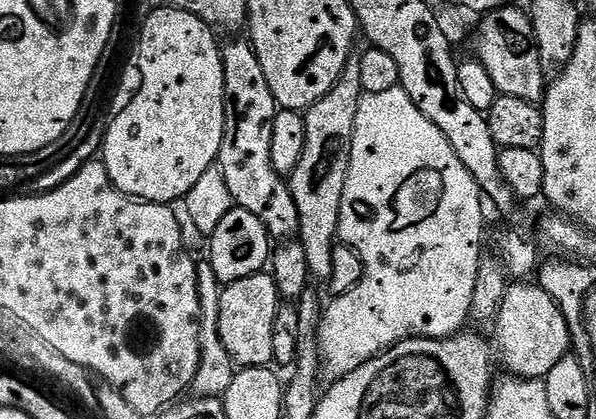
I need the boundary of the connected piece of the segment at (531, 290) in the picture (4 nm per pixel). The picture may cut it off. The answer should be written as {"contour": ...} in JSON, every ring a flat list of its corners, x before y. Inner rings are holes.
{"contour":[[513,283,506,288,501,310,495,318,497,349,508,372,515,377,544,379,570,352,571,338,561,309,537,283]]}

